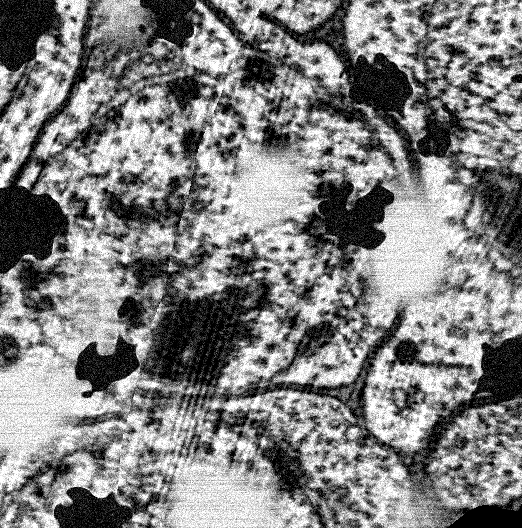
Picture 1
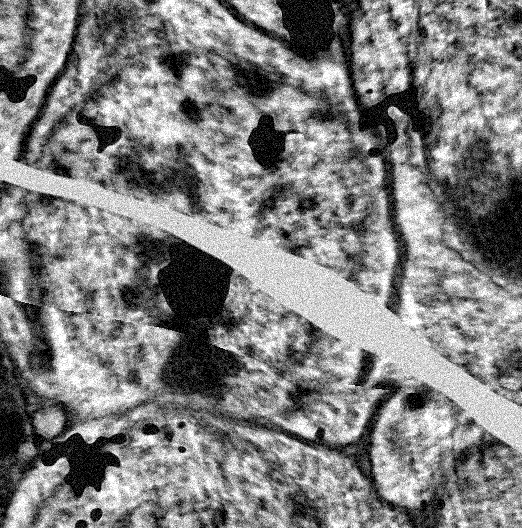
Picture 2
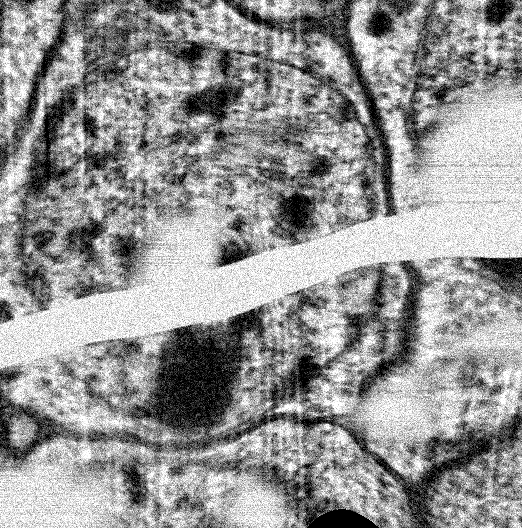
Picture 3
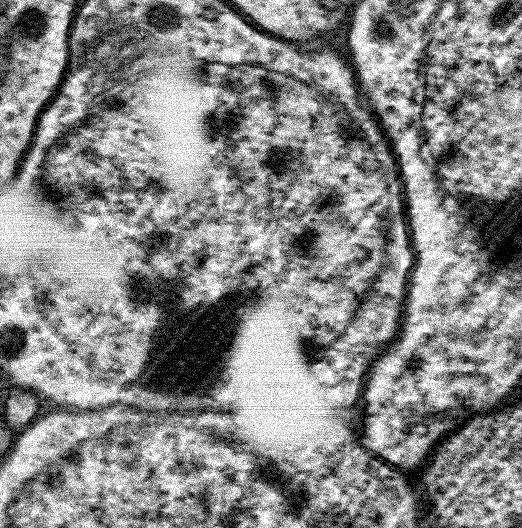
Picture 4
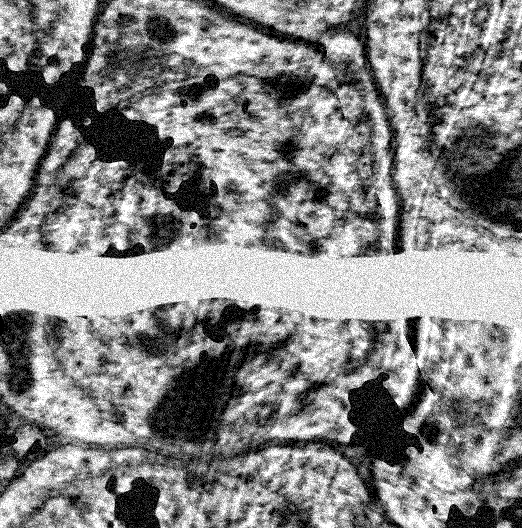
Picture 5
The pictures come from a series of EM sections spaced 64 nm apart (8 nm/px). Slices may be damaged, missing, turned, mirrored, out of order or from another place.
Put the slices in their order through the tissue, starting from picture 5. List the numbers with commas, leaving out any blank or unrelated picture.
5, 2, 1, 4, 3

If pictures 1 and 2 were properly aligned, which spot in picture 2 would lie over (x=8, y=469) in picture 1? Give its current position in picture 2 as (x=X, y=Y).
(x=43, y=477)

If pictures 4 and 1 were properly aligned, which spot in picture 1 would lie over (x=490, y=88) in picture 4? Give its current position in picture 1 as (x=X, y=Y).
(x=495, y=71)

